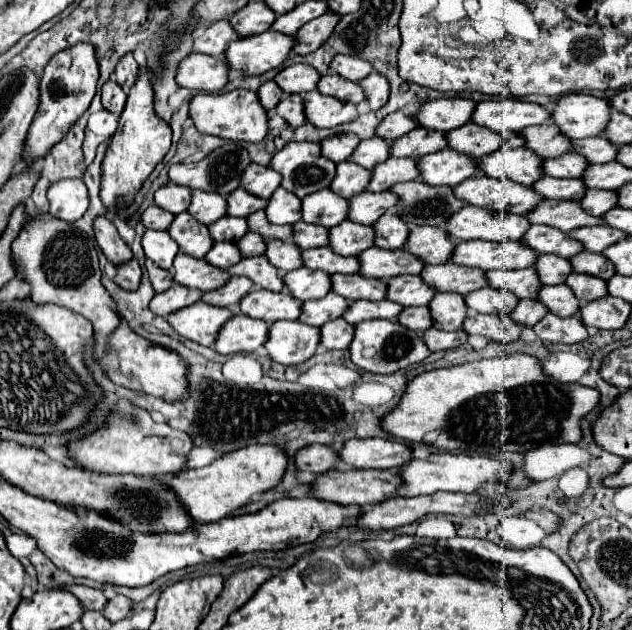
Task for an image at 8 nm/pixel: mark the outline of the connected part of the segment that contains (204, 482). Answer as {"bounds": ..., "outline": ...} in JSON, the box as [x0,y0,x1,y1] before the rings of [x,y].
{"bounds":[168,444,288,522],"outline":[[[252,444],[236,452],[224,454],[224,458],[204,468],[184,470],[182,474],[172,476],[168,484],[196,522],[218,522],[226,516],[232,516],[232,512],[236,512],[238,508],[246,506],[254,494],[262,494],[278,486],[282,482],[286,466],[288,454],[284,448]]]}

